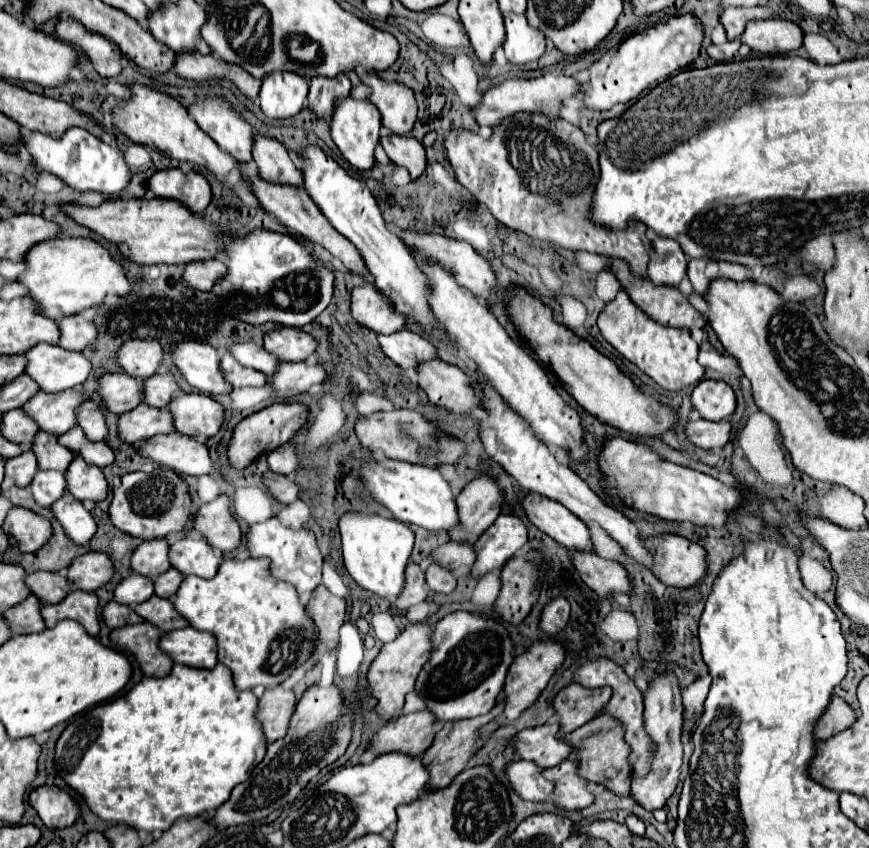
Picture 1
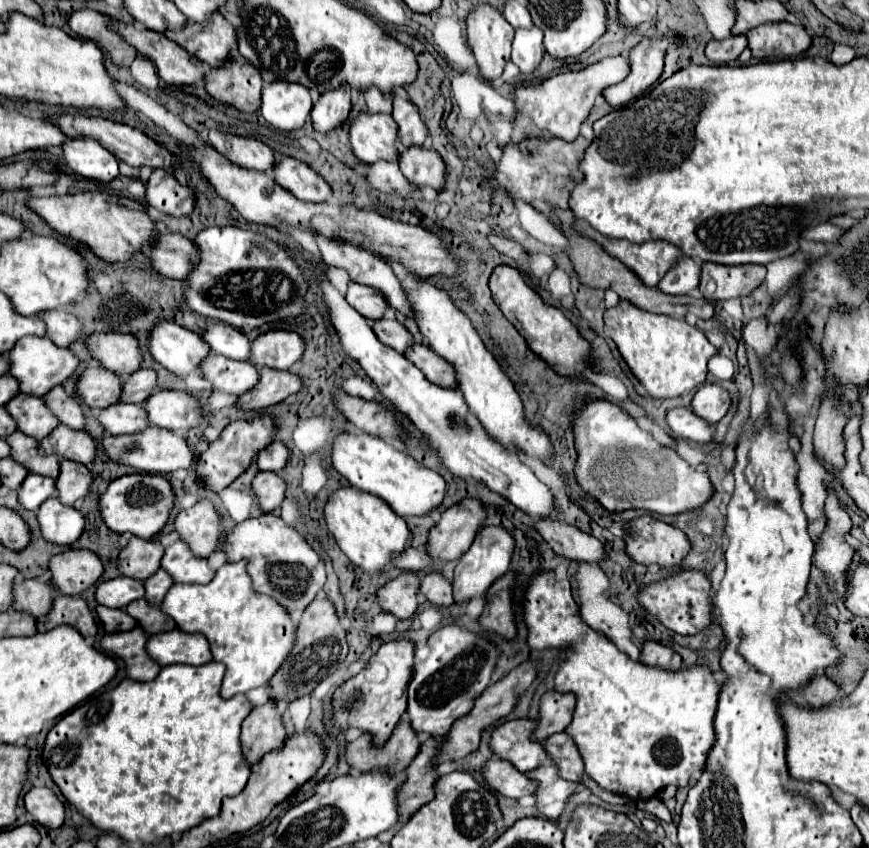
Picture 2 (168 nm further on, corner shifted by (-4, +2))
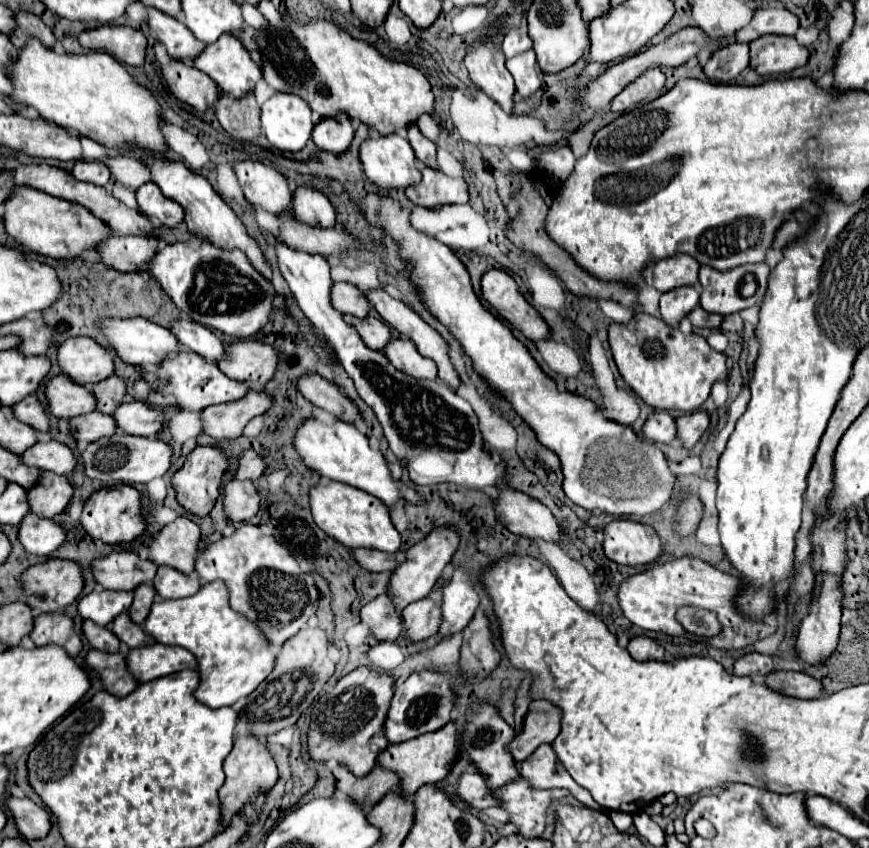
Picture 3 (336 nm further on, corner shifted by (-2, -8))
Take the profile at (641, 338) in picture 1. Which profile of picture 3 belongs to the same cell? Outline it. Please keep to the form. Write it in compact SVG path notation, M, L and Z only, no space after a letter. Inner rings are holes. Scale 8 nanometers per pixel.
M646 313L634 315L628 323L610 323L608 341L624 381L654 409L696 411L708 399L712 383L728 375L726 355L710 349L704 337L696 333L684 335L680 329Z

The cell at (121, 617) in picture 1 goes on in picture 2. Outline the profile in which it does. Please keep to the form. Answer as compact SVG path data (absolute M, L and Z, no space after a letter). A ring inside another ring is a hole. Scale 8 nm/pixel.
M96 607L98 619L104 625L106 633L118 633L118 631L130 631L132 627L136 627L136 621L122 609L110 609L110 607Z

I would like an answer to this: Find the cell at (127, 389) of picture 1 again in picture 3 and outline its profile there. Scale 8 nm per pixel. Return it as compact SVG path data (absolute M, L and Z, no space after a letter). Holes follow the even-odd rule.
M58 375L46 383L46 397L54 417L72 419L96 411L96 397L88 387L70 381L68 375Z

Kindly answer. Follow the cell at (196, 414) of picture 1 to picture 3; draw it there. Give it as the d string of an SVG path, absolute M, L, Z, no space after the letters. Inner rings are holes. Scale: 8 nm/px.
M126 401L114 411L118 429L128 435L158 437L164 427L164 413L142 401Z

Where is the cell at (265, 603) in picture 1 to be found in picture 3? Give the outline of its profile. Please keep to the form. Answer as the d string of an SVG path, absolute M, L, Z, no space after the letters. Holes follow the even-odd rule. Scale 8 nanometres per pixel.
M224 581L206 583L196 595L184 599L158 599L144 621L144 629L158 643L178 645L194 653L200 665L200 687L194 697L210 709L234 705L248 697L274 669L276 651L256 621L234 611Z

